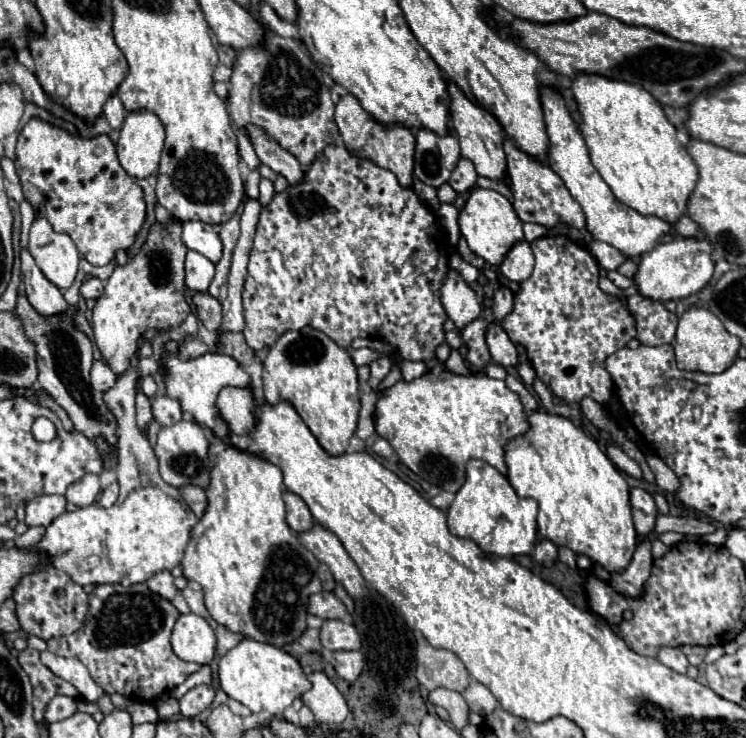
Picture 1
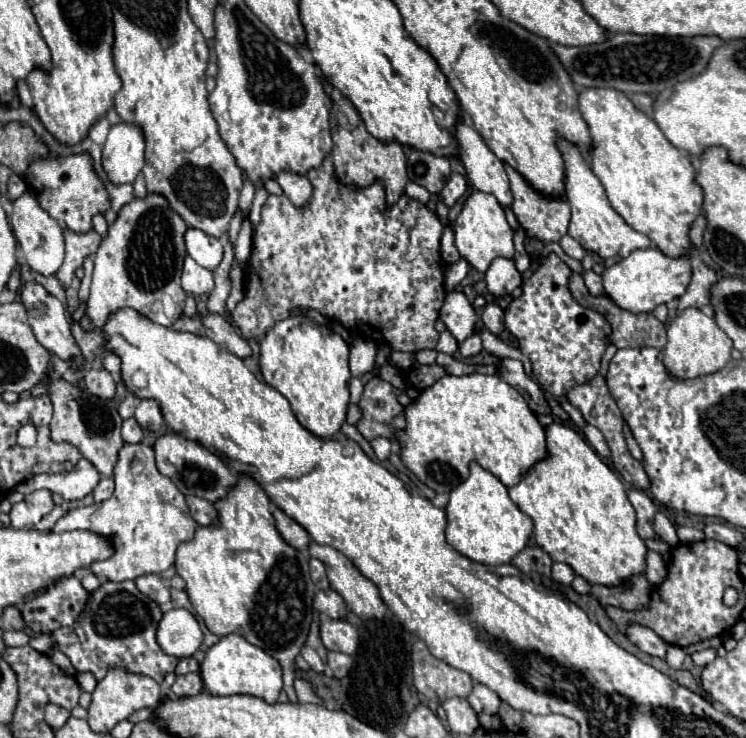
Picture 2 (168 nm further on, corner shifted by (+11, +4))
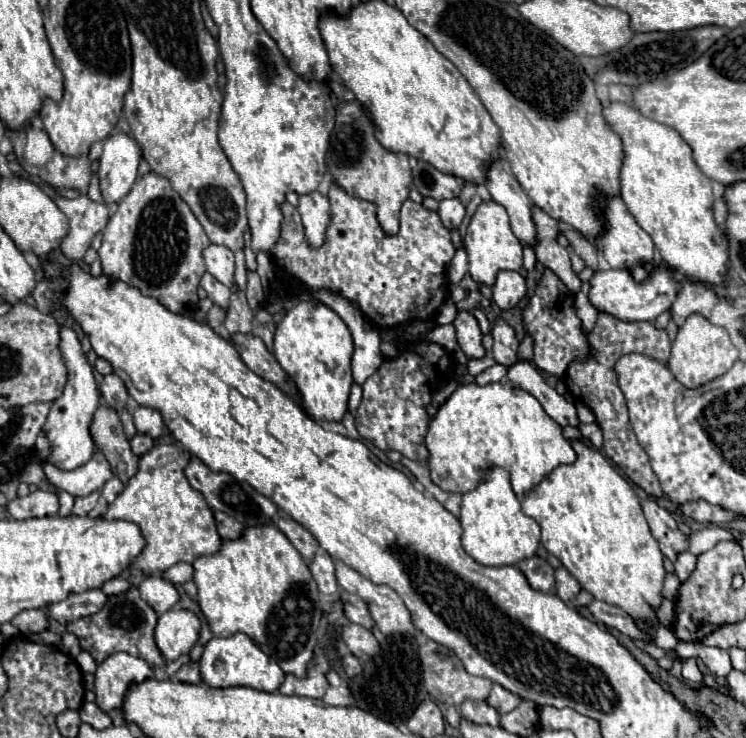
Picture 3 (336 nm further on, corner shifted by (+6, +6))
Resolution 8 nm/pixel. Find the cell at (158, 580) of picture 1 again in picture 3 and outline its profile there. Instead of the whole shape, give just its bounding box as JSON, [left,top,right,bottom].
[139,577,179,615]

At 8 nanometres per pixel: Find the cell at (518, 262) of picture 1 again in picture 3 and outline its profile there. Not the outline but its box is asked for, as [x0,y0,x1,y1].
[493,271,527,309]

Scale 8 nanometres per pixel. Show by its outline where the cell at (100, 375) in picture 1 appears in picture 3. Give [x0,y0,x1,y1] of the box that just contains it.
[99,373,129,411]

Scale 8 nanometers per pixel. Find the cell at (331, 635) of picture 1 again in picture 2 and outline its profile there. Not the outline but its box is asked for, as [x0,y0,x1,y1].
[320,619,360,655]

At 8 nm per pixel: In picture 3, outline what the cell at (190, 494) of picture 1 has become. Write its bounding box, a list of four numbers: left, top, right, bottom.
[213,511,243,539]

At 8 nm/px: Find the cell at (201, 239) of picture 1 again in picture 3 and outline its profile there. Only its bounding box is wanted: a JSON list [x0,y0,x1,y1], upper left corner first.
[203,245,235,287]

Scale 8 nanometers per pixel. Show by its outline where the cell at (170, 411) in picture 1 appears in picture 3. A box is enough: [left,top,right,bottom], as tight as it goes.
[133,407,163,439]

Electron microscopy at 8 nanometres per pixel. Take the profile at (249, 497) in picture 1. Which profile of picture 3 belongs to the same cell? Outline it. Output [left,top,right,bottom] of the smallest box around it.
[193,525,321,677]

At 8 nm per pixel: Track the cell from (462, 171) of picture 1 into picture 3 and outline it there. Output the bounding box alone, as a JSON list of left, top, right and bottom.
[437,197,465,229]

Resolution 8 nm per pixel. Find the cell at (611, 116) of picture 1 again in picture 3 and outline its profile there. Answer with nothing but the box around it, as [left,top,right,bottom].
[603,101,727,285]

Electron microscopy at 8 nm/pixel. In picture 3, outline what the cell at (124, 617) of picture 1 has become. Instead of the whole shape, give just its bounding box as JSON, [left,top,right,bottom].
[67,585,167,669]

